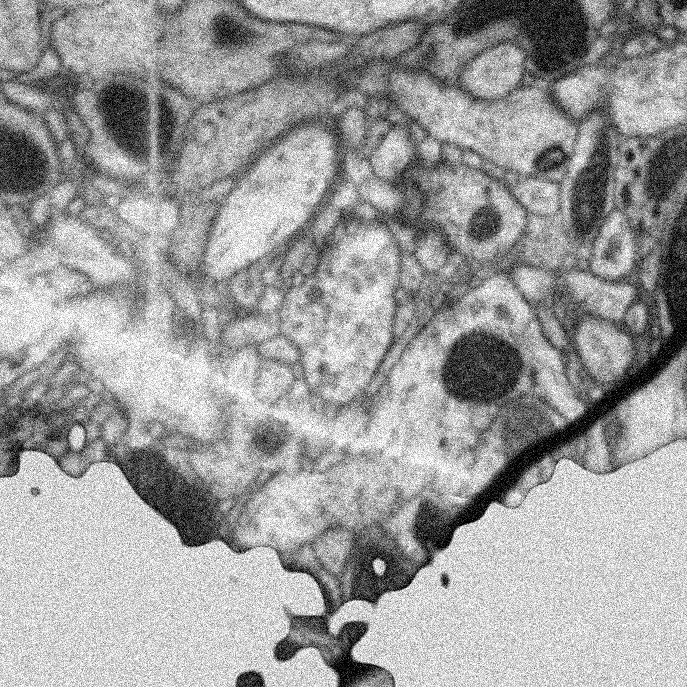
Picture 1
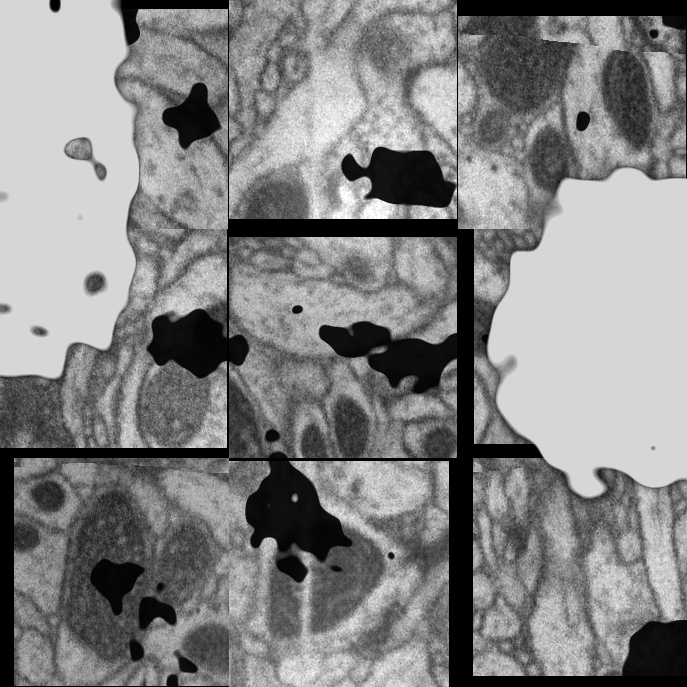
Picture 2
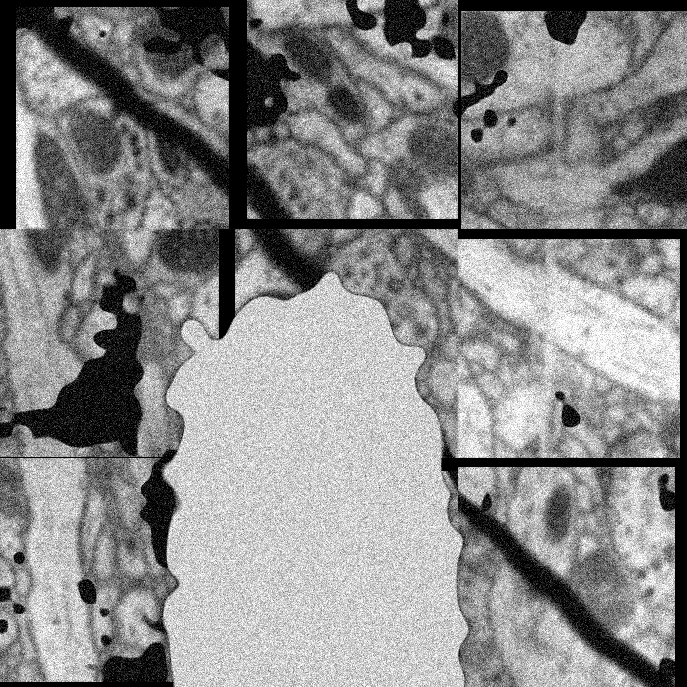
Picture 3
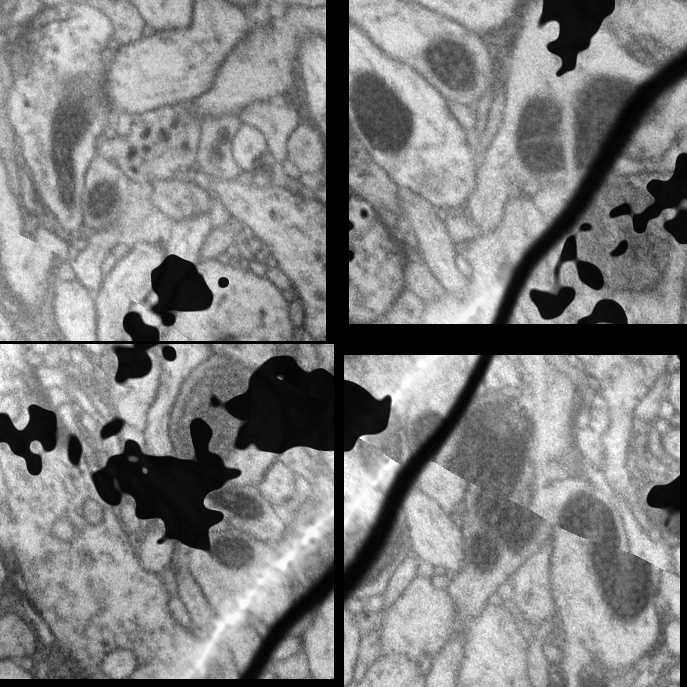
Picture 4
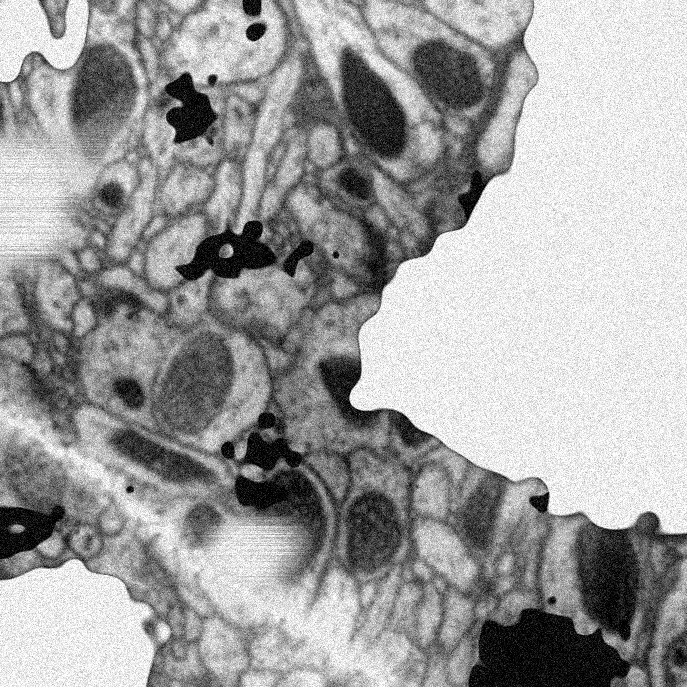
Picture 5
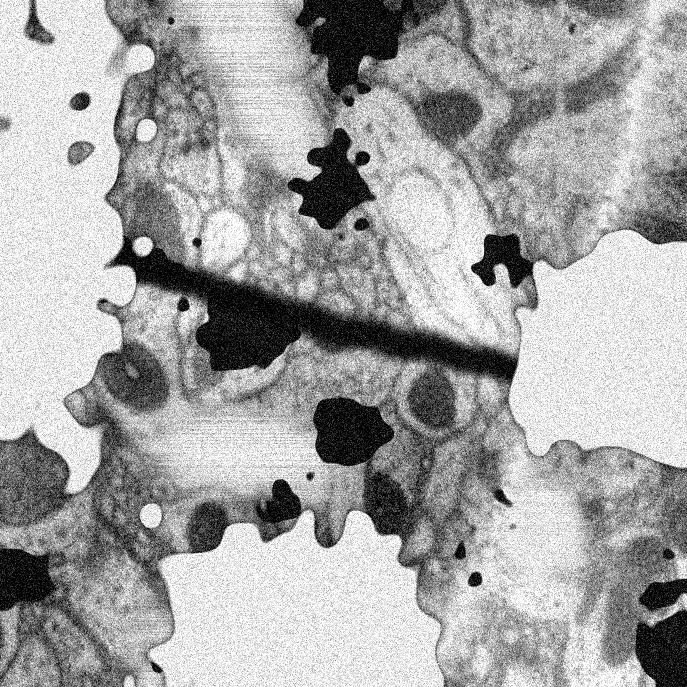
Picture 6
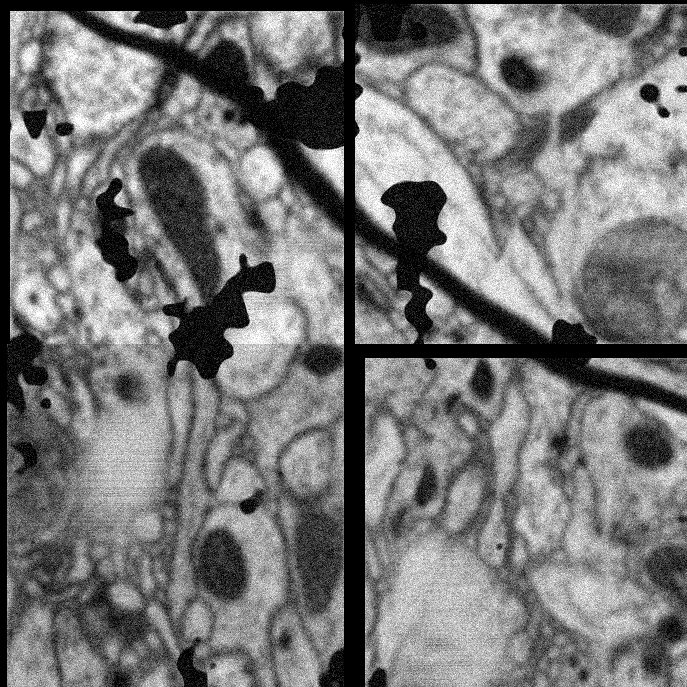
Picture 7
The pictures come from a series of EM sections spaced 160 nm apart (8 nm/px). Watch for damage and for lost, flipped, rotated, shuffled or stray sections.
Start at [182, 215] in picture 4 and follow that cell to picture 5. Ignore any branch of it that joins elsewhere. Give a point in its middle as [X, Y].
[185, 185]

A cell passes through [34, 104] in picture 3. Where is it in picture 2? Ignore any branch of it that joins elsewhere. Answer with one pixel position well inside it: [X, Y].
[306, 319]

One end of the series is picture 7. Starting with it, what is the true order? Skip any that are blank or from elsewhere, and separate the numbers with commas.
7, 6, 5, 4, 2, 1, 3

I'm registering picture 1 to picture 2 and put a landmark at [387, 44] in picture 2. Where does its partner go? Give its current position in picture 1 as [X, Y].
[78, 295]

